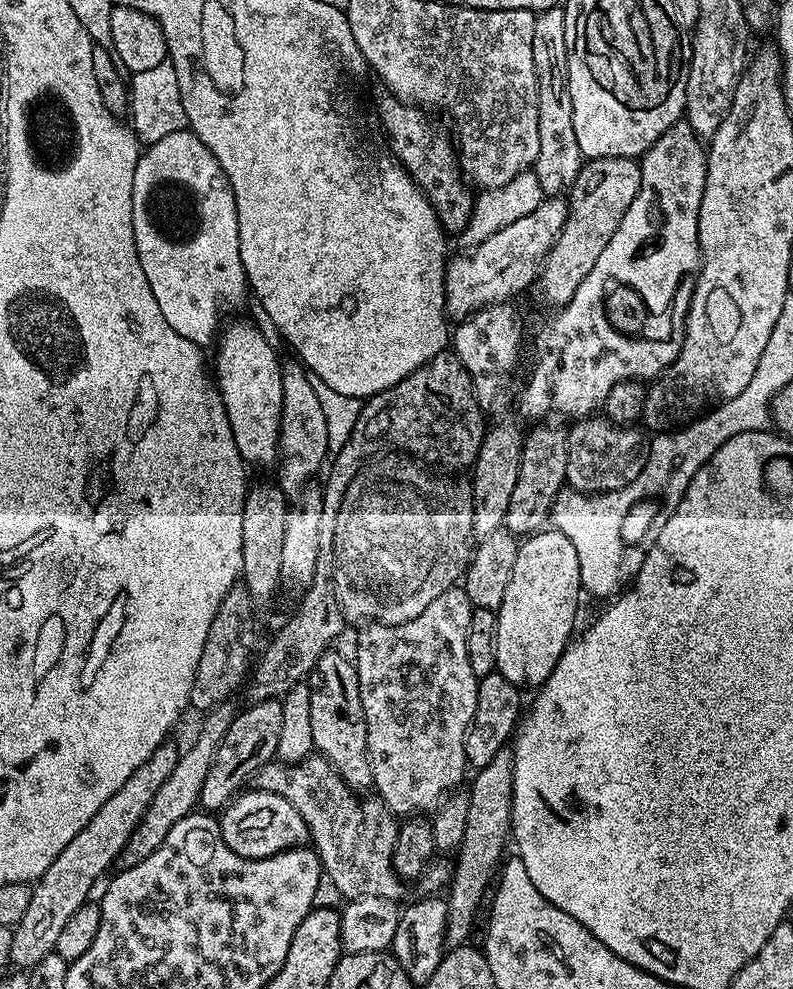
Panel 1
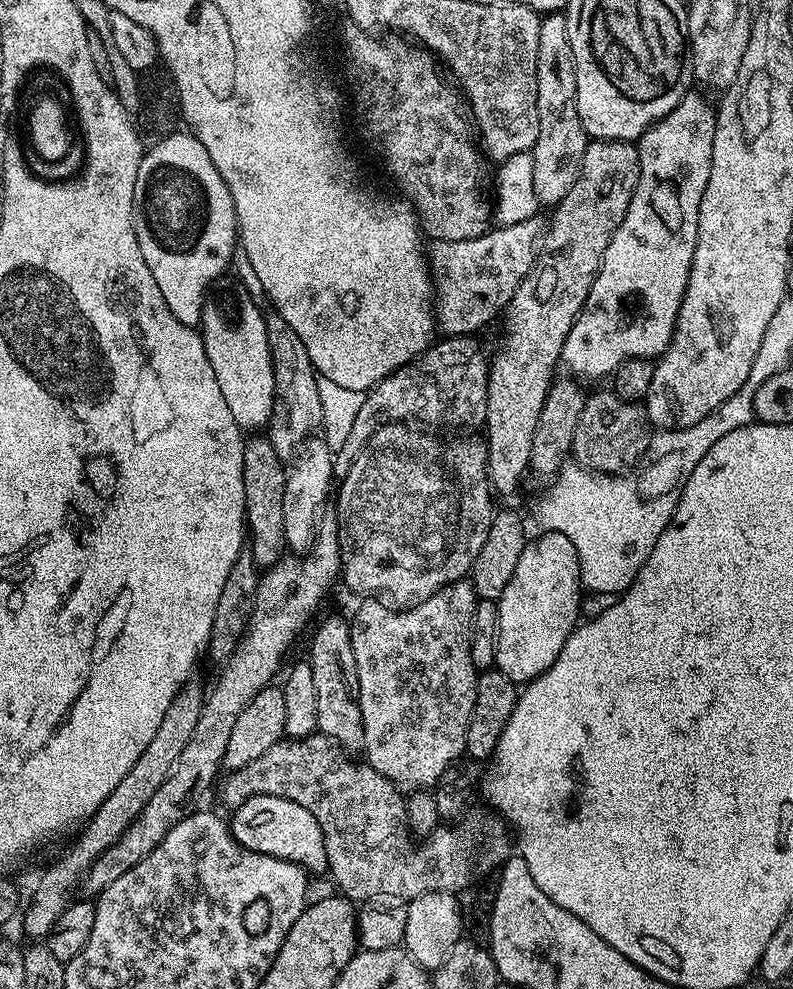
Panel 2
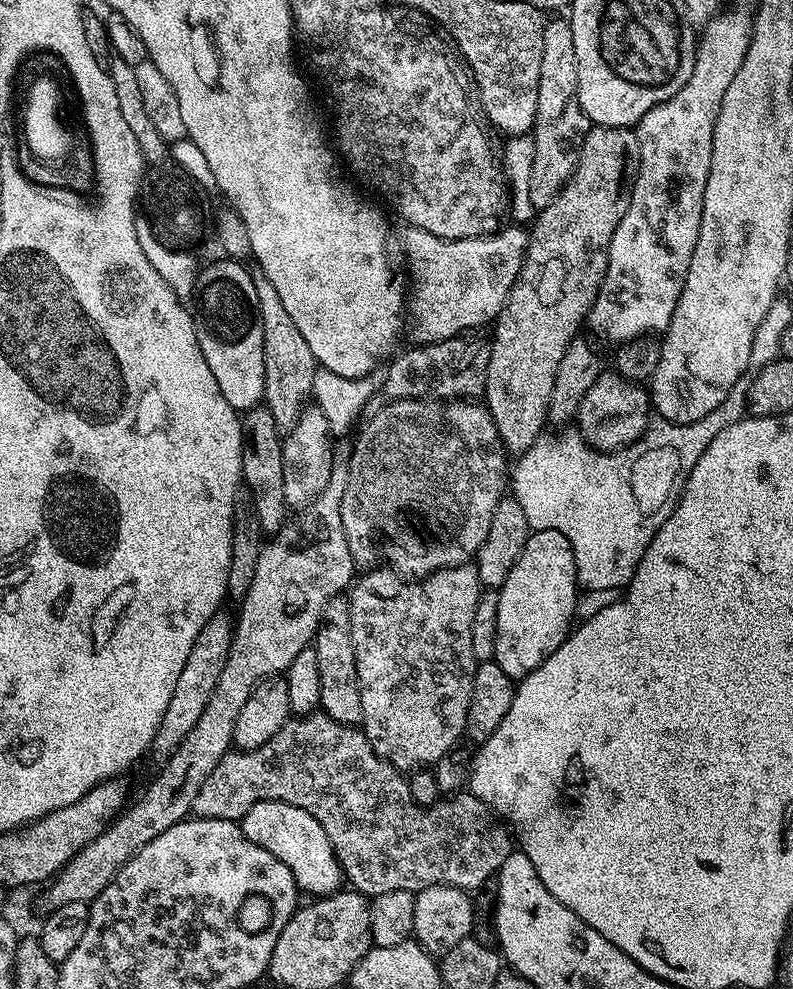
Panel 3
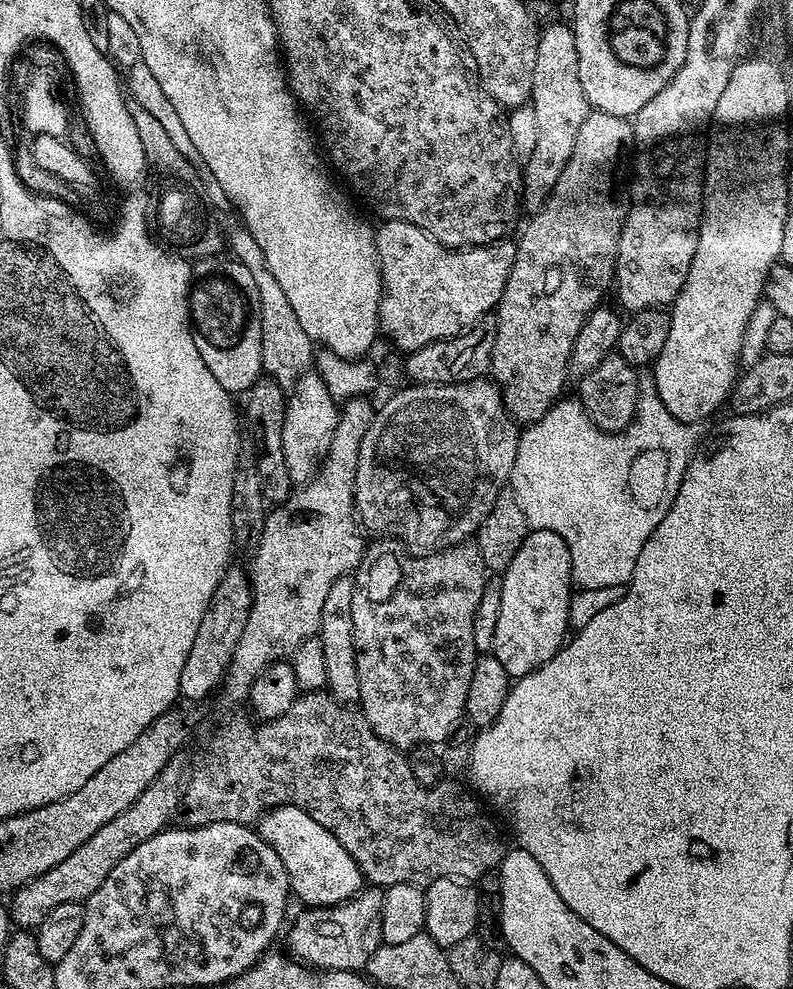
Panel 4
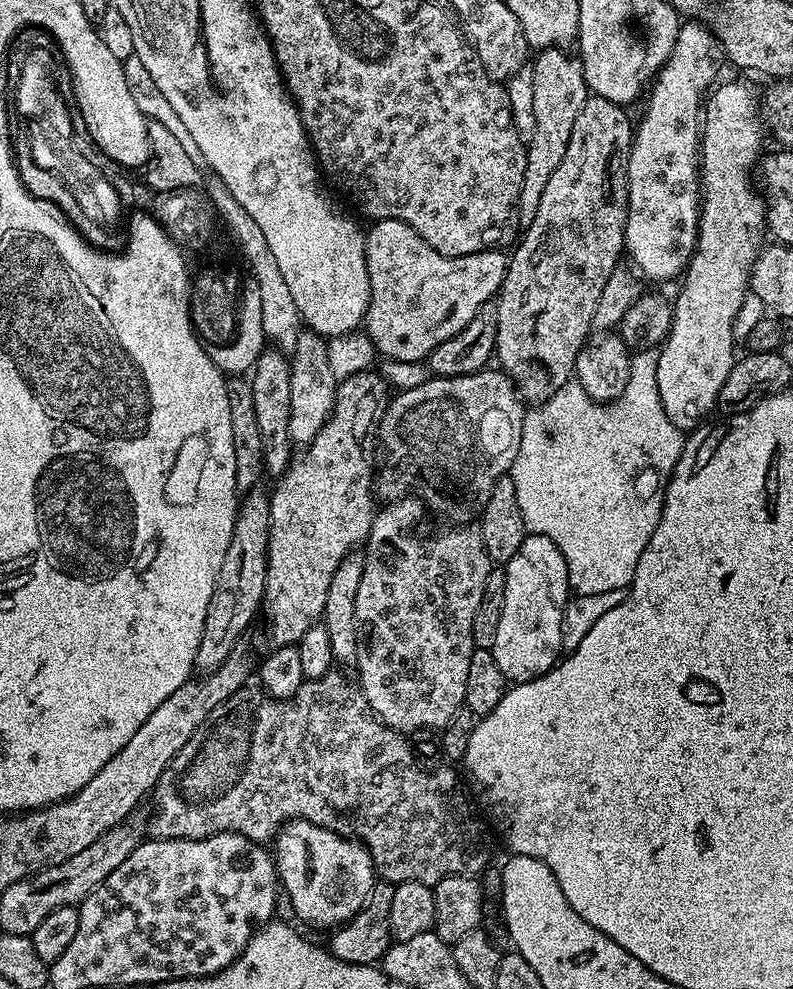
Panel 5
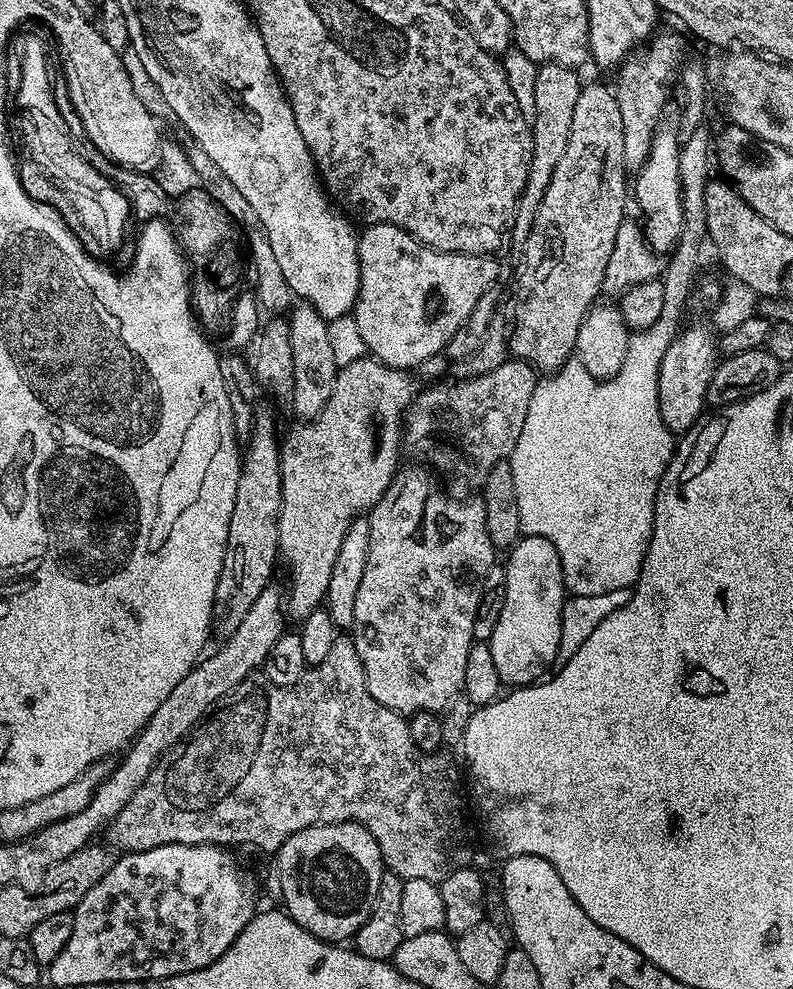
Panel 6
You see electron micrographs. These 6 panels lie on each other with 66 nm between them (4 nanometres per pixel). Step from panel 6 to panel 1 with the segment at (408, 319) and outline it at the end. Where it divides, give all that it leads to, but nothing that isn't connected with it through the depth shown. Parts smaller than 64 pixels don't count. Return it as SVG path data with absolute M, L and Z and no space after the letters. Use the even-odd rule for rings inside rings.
M549 196L526 218L490 234L486 242L471 249L470 254L456 254L447 261L444 270L444 306L449 317L472 316L478 310L503 305L511 296L524 292L540 278L540 269L552 243L566 226L568 202L564 196Z

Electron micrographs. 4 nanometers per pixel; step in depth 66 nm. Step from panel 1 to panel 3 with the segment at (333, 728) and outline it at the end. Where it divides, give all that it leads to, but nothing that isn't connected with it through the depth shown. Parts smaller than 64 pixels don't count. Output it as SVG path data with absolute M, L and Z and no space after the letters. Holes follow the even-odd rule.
M341 594L326 602L320 625L316 631L314 647L318 654L318 672L322 681L320 708L339 724L359 725L362 721L362 690L358 682L358 666L354 654L354 638L350 630L348 596Z

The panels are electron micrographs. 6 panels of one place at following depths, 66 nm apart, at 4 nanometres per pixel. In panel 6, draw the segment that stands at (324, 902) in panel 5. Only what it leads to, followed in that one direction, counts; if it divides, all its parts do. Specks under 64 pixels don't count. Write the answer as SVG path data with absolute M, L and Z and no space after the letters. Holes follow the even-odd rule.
M355 822L314 824L303 828L280 847L275 860L280 867L280 892L284 895L283 911L287 912L291 920L298 922L302 930L329 942L348 942L355 937L356 931L364 925L366 918L370 918L374 910L378 886L386 871L378 842L368 828Z

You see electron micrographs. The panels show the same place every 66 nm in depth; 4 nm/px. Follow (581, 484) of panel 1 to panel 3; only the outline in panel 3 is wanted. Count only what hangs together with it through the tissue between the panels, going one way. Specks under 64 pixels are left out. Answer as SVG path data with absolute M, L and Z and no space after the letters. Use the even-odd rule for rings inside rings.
M615 370L601 371L594 386L586 390L586 398L582 398L580 408L576 411L575 423L589 448L594 448L597 452L619 452L622 448L632 447L632 443L639 440L640 435L648 429L650 423L650 417L648 417L648 412L650 416L650 396L645 389L643 392L640 388L643 387L637 381L627 380Z

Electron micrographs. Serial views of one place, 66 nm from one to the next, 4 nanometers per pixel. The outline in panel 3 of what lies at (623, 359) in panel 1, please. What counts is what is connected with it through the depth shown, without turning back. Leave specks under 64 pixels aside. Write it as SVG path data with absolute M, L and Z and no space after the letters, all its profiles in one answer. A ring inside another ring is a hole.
M725 11L702 29L696 45L696 71L672 100L651 108L635 125L640 147L640 170L632 183L632 205L626 210L624 221L614 230L608 251L608 274L600 287L600 295L592 304L590 328L600 332L604 340L627 342L639 340L642 334L663 333L672 317L672 308L678 306L680 285L686 282L688 260L694 254L698 222L702 218L704 178L710 170L712 157L712 126L720 113L720 100L734 74L744 61L744 51L750 46L753 13Z

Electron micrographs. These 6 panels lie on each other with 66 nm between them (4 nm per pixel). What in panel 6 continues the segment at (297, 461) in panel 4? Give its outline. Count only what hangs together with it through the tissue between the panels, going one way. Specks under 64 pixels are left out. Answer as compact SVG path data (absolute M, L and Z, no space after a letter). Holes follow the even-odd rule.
M303 302L297 303L291 309L287 321L290 326L290 347L294 353L294 394L290 401L290 408L300 415L297 417L311 418L318 415L326 406L334 390L338 371L327 334L329 321L324 320L322 314L318 314L318 310L311 304Z

